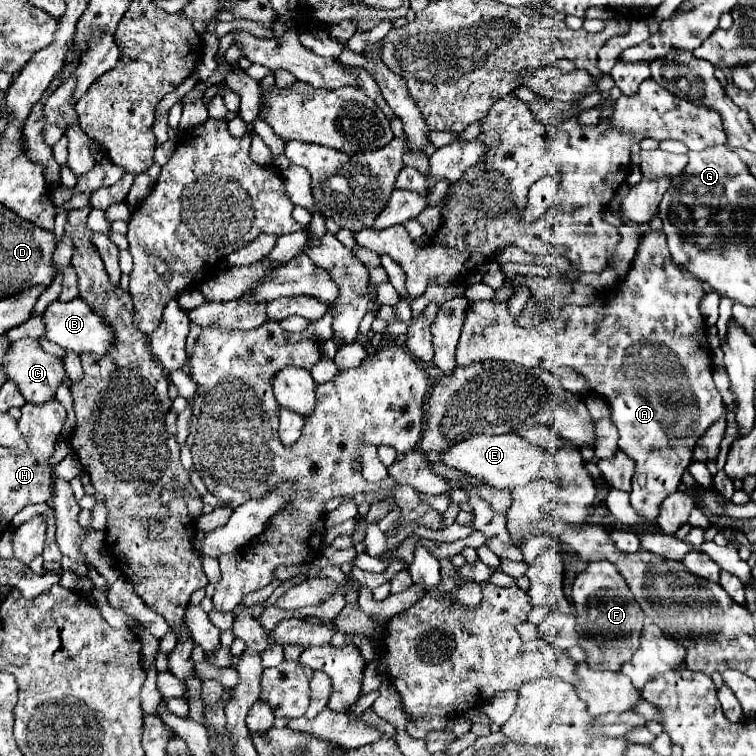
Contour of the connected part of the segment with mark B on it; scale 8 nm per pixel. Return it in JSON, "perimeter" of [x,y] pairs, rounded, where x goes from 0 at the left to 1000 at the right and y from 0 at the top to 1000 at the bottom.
{"perimeter":[[[104,393],[89,401],[81,398],[70,398],[67,403],[62,403],[62,409],[57,411],[57,430],[60,430],[60,448],[75,454],[83,462],[91,462],[102,470],[107,467],[126,467],[126,470],[136,470],[144,464],[144,456],[149,451],[149,435],[147,430],[142,430],[142,425],[136,425],[136,419],[128,419],[128,414],[123,409],[118,409],[118,403],[112,398],[107,398]]]}

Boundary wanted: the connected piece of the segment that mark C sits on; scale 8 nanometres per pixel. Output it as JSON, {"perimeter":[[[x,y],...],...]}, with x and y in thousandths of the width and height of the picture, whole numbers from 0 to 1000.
{"perimeter":[[[30,446],[30,448],[17,451],[15,462],[4,472],[4,485],[7,485],[9,501],[22,509],[22,515],[28,517],[33,530],[46,533],[46,536],[67,530],[73,525],[75,512],[89,504],[89,493],[86,493],[81,475],[73,475],[65,467],[60,467],[57,459],[52,456],[52,451],[44,446]]]}

